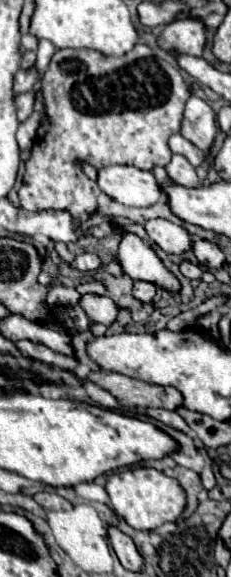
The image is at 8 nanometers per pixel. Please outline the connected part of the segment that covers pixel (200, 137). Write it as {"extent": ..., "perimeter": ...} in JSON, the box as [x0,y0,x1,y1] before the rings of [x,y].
{"extent":[181,96,215,150],"perimeter":[[[189,96],[183,112],[181,122],[181,134],[191,140],[197,148],[209,150],[215,138],[215,112],[209,108],[209,104],[197,96]]]}

